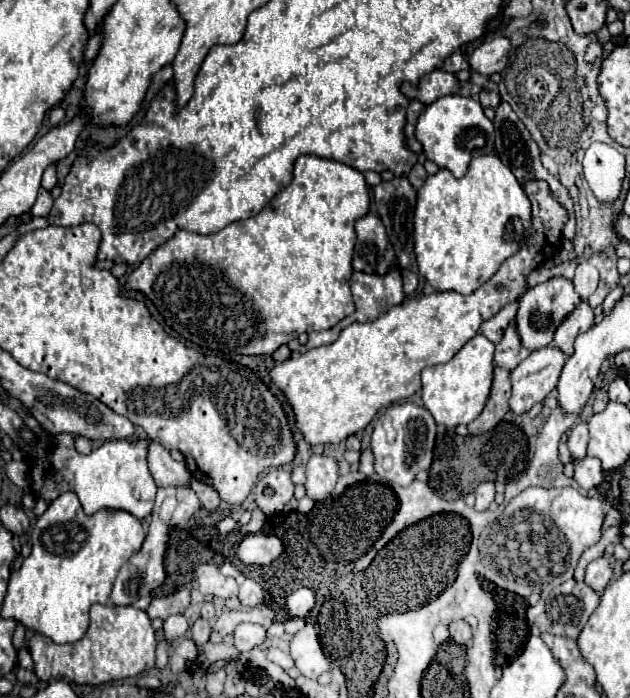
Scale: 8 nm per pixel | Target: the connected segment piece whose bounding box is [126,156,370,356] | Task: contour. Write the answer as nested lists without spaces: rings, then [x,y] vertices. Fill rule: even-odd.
[[[300,156],[294,162],[292,182],[276,194],[264,210],[206,236],[178,230],[140,262],[140,266],[128,276],[126,288],[146,294],[160,310],[166,324],[204,354],[272,354],[302,332],[332,328],[344,316],[354,312],[350,294],[356,244],[354,222],[366,216],[368,210],[370,192],[362,172],[336,160]]]

